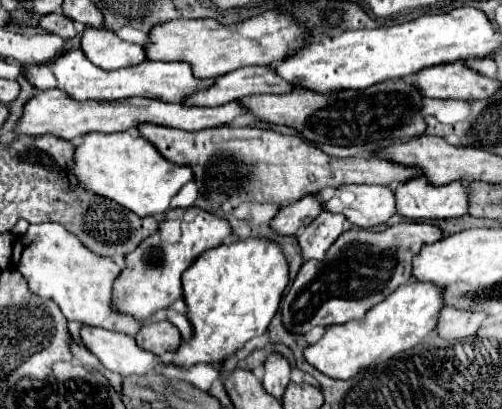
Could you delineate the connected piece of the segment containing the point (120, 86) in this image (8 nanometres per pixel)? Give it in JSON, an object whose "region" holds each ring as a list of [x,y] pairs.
{"region":[[[69,50],[63,56],[59,56],[55,62],[49,64],[29,64],[25,66],[25,74],[33,86],[39,90],[47,88],[61,88],[69,96],[77,100],[119,100],[129,96],[145,96],[145,98],[157,98],[167,102],[183,102],[183,98],[207,90],[211,84],[215,84],[215,78],[199,80],[191,72],[191,64],[187,62],[155,62],[147,60],[139,66],[121,68],[121,70],[101,70],[81,50]]]}

